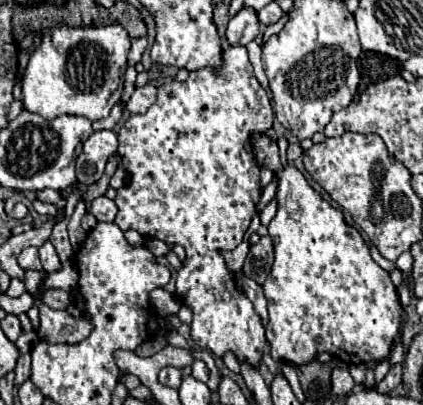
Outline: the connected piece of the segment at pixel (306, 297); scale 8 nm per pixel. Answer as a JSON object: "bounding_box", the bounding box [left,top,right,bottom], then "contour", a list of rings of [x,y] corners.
{"bounding_box":[251,133,401,365],"contour":[[[253,133],[251,151],[253,163],[257,167],[271,169],[277,179],[277,213],[269,223],[269,237],[273,239],[275,247],[275,263],[267,281],[263,283],[269,305],[267,341],[271,345],[271,357],[275,361],[283,359],[293,365],[311,363],[311,359],[319,351],[327,351],[347,365],[379,363],[387,359],[391,353],[391,345],[399,337],[401,327],[401,303],[389,273],[373,261],[369,245],[365,243],[361,233],[345,221],[343,213],[331,207],[321,197],[321,193],[317,193],[307,183],[305,175],[297,167],[281,165],[275,139],[265,133]]]}

